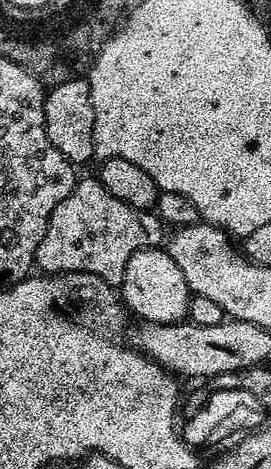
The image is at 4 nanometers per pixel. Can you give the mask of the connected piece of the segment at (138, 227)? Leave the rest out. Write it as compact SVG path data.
M79 178L72 193L68 193L68 197L64 197L64 201L60 201L56 209L52 209L48 229L44 229L44 241L40 241L34 261L37 270L42 273L77 273L118 285L124 277L124 269L128 269L128 261L132 261L132 253L159 246L163 242L162 230L164 224L154 211L136 209L120 201L120 197L112 197L112 193L108 193L108 189L104 189L97 178Z

